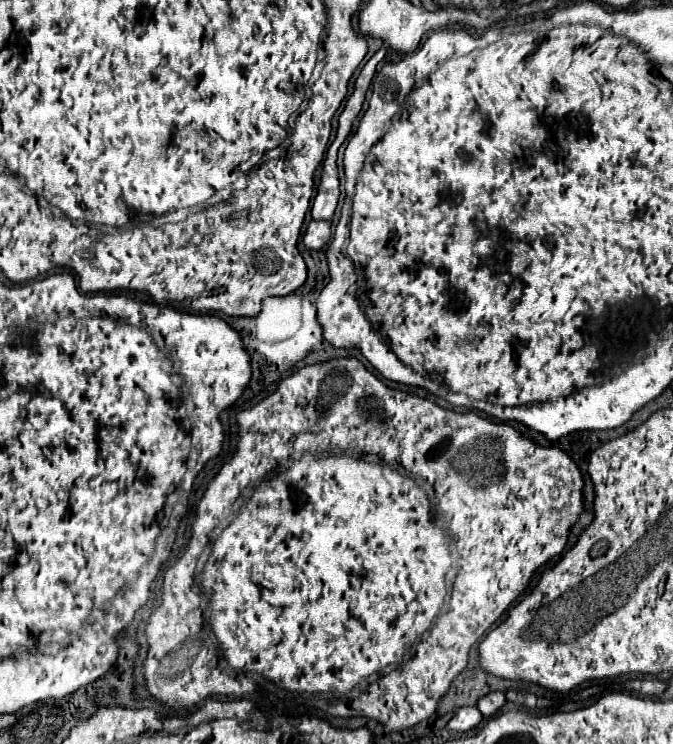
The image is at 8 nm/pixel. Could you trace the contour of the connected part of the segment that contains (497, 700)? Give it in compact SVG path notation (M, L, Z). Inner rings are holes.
M496 691L496 693L488 693L488 695L484 695L484 697L478 701L478 709L480 709L482 717L488 719L488 717L496 715L496 713L504 707L504 703L506 703L504 693Z

